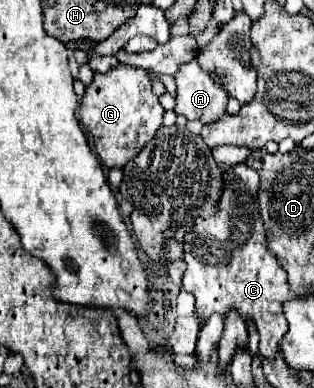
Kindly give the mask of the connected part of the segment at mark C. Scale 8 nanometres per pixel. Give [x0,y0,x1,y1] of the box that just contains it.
[182,164,292,360]

